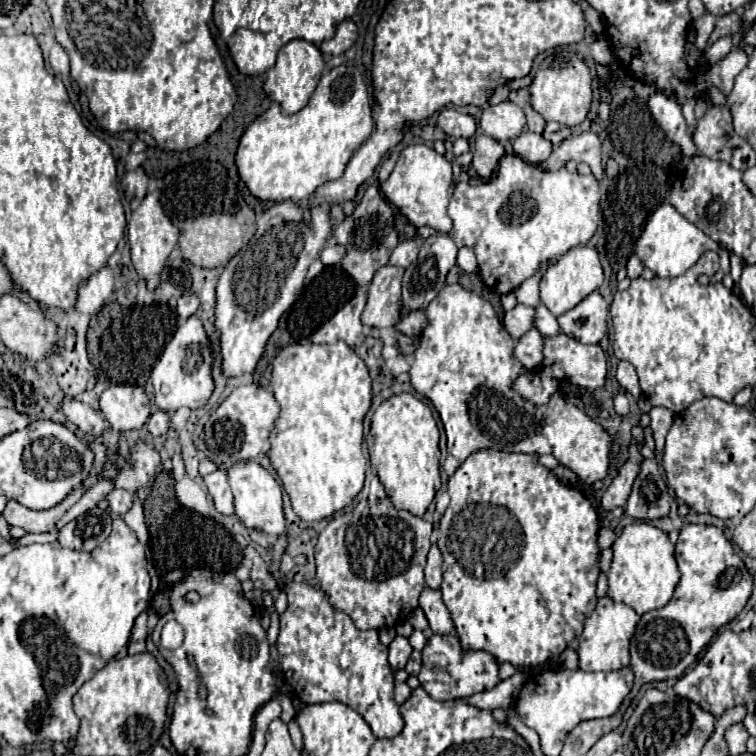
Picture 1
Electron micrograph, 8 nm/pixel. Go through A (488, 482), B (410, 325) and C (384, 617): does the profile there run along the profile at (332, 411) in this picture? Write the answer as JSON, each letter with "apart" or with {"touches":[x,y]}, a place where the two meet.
{"A":"apart","B":"apart","C":{"touches":[333,514]}}

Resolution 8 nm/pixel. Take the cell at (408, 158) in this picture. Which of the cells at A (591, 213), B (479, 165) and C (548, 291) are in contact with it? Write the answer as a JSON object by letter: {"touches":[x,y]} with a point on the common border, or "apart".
{"A":{"touches":[447,208]},"B":"apart","C":"apart"}

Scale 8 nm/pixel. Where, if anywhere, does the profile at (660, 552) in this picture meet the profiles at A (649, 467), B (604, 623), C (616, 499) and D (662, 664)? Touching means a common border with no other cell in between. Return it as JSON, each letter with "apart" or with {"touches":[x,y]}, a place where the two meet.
{"A":{"touches":[642,521]},"B":{"touches":[624,603]},"C":"apart","D":{"touches":[676,587]}}

